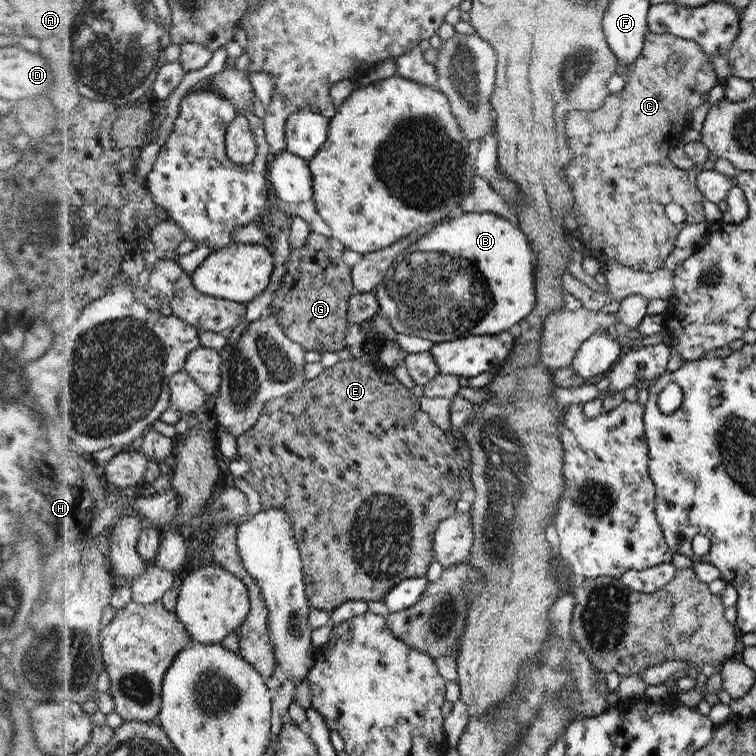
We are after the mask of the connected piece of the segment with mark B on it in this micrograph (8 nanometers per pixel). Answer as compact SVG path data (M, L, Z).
M468 212L462 216L453 217L452 220L443 220L437 223L436 226L428 229L428 234L424 233L417 238L417 242L406 248L401 254L397 255L395 262L391 264L391 267L385 272L382 282L373 289L380 308L378 313L387 316L390 321L391 327L397 333L409 334L410 336L418 336L418 338L427 338L432 342L444 342L456 340L459 338L466 338L468 335L484 336L495 335L500 332L504 332L514 326L514 324L520 323L520 320L527 318L534 309L536 304L536 292L534 292L534 254L532 254L532 248L530 248L531 242L528 242L526 233L522 232L520 228L516 228L514 223L506 218L496 215L494 213L487 212Z

